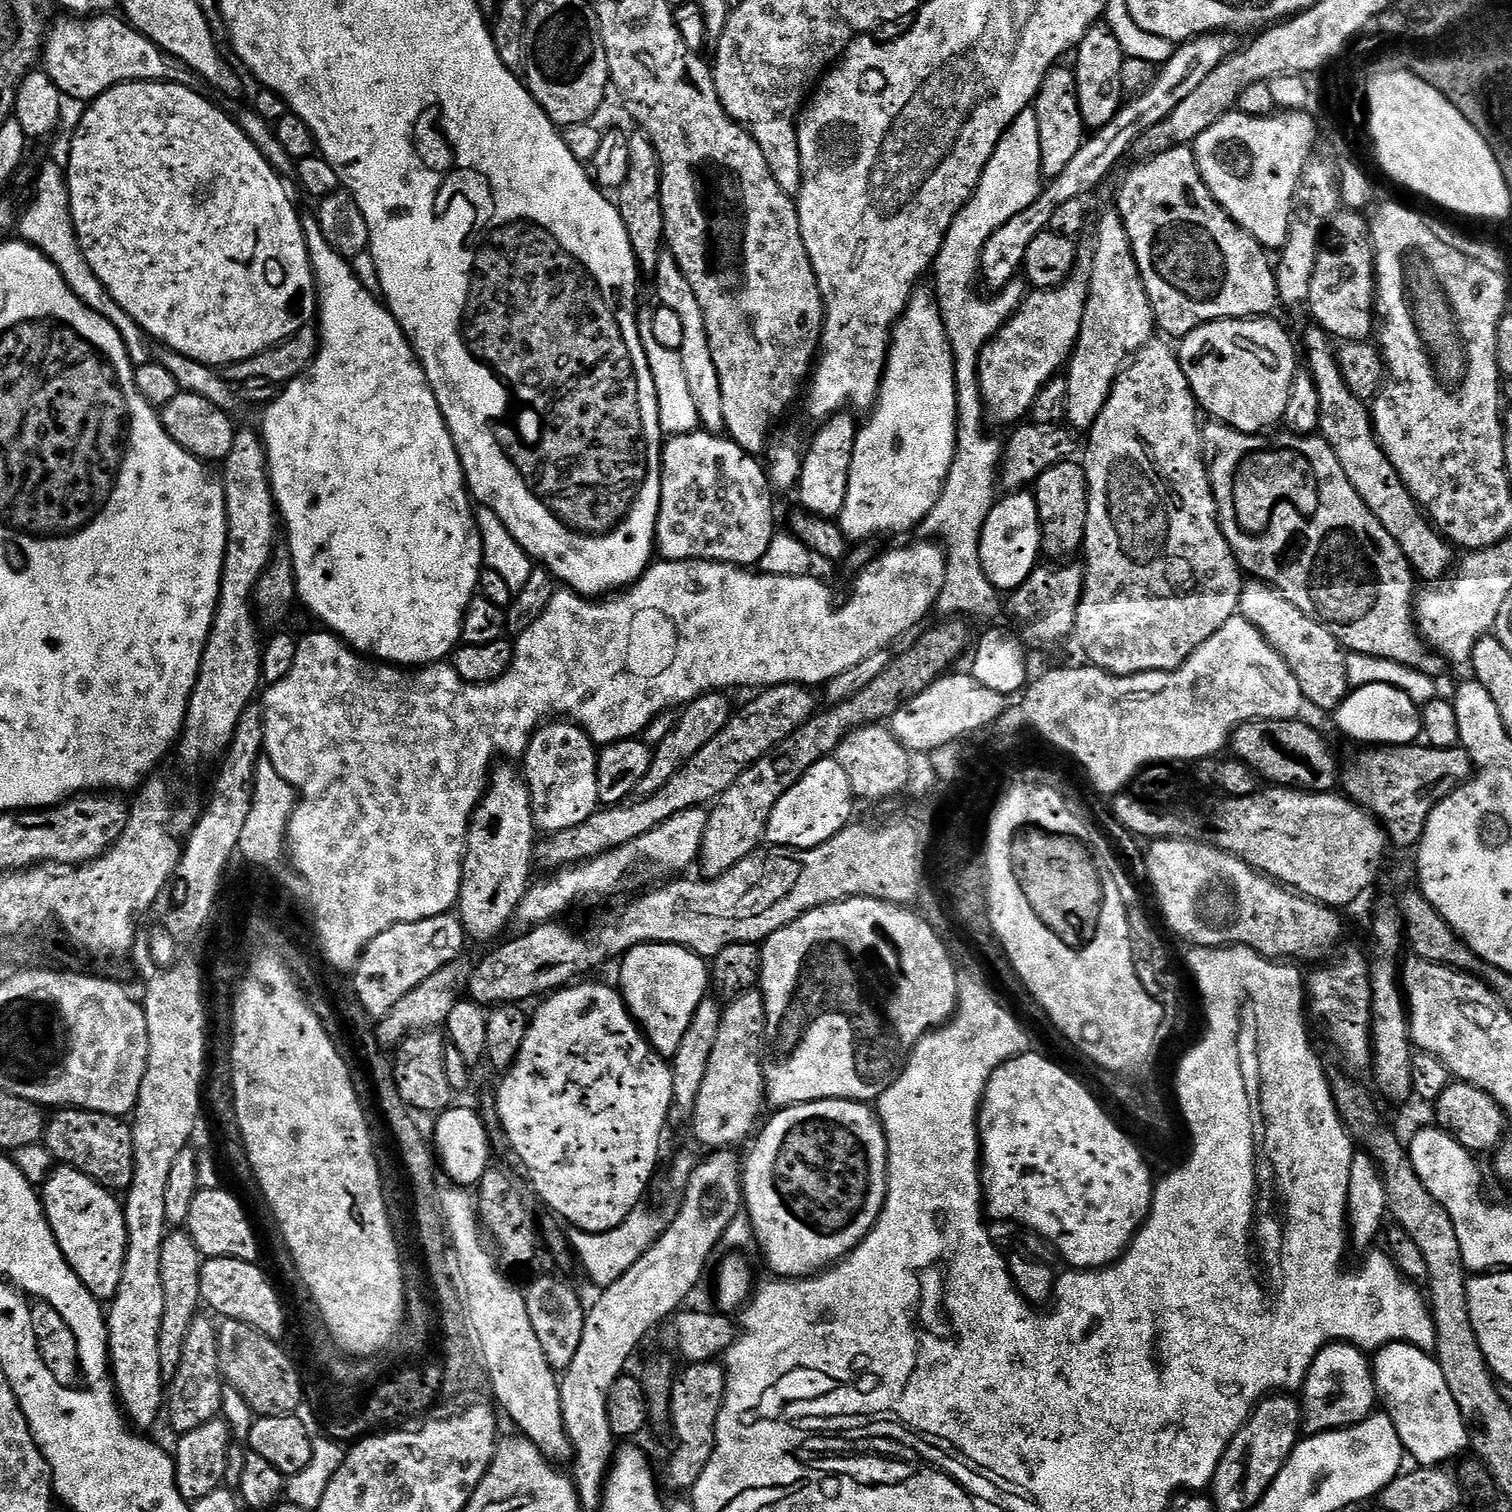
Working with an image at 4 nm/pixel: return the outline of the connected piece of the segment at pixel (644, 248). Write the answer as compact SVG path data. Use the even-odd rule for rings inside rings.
M641 128L635 131L630 134L630 170L627 171L626 182L618 189L616 205L626 226L637 267L641 273L650 276L656 271L665 243L665 220L660 196L660 160L648 132Z

